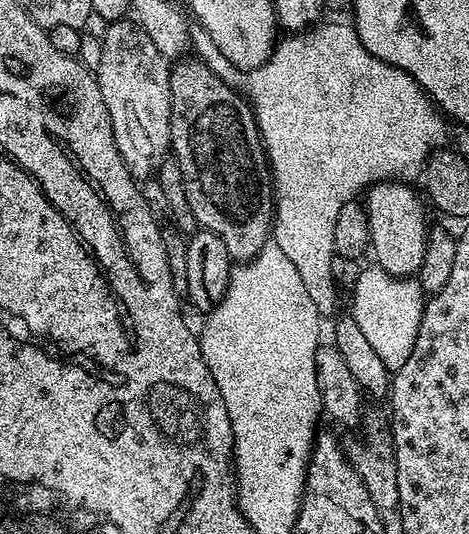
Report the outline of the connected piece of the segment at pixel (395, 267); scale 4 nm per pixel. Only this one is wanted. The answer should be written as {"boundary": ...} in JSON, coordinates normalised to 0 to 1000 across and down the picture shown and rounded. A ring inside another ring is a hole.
{"boundary":[[[821,337],[789,346],[778,361],[776,388],[780,406],[789,410],[789,463],[800,479],[804,500],[817,502],[838,517],[885,515],[883,507],[913,479],[913,425],[908,397],[900,391],[902,369],[874,354],[872,343],[855,337]]]}

